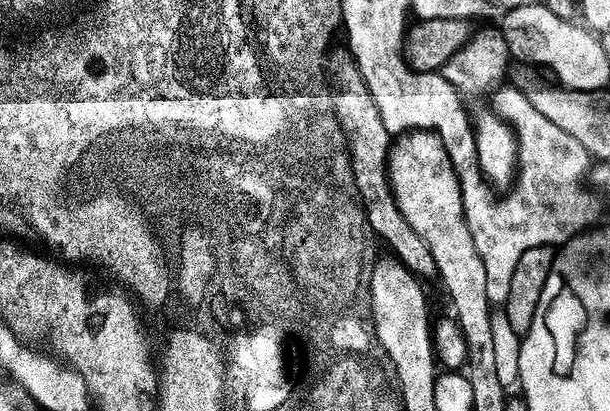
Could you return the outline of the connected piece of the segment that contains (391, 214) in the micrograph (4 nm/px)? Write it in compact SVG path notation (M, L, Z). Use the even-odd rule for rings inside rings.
M332 49L325 62L325 70L329 75L335 99L335 115L341 124L341 132L347 141L348 154L351 157L353 176L356 177L357 188L360 189L365 216L376 239L392 250L390 252L405 268L411 270L419 280L436 277L433 252L413 232L409 220L397 206L395 193L391 187L391 175L387 172L387 158L391 155L393 135L385 128L381 120L381 112L377 112L377 104L369 92L367 82L361 76L359 65L351 56L350 49Z

